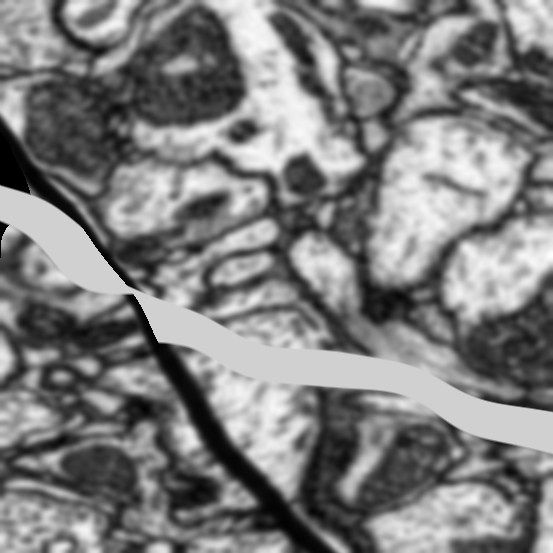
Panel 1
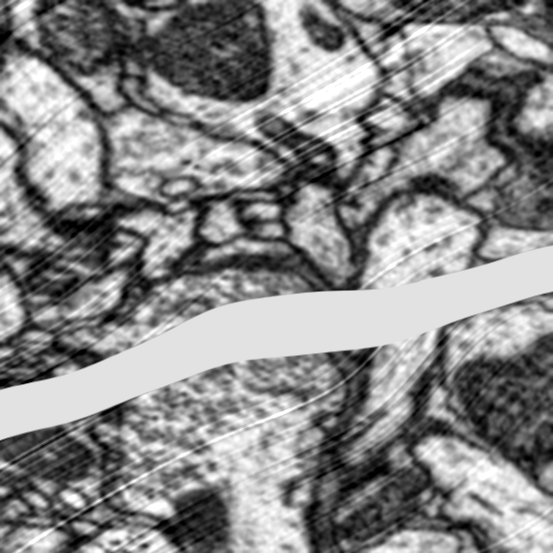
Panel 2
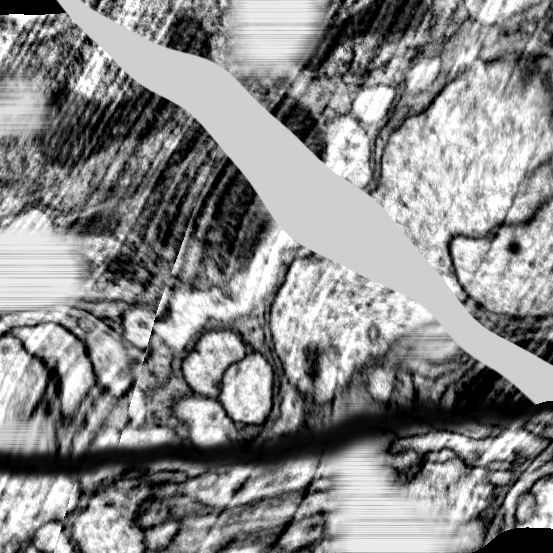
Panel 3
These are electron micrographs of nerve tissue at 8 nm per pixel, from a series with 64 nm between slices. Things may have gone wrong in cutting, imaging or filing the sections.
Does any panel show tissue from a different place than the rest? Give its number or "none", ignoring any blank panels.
3

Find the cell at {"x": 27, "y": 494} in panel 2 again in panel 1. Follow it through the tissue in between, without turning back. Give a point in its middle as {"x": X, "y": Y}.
{"x": 116, "y": 534}

